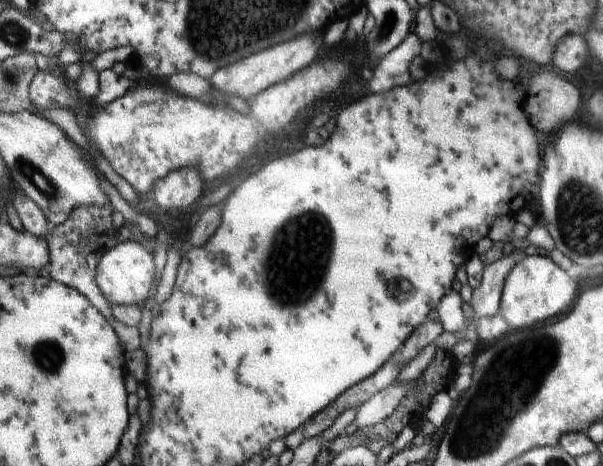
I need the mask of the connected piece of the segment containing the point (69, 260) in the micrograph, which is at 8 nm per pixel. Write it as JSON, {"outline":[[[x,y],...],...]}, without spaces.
{"outline":[[[110,205],[78,207],[73,210],[73,213],[66,219],[66,222],[56,225],[54,236],[47,241],[50,257],[50,278],[63,285],[73,287],[77,291],[81,291],[86,298],[89,298],[89,301],[109,319],[109,322],[113,323],[114,330],[117,331],[122,344],[126,346],[126,350],[134,352],[136,348],[140,348],[138,329],[127,327],[114,318],[111,304],[106,300],[105,294],[100,290],[95,279],[99,260],[107,251],[109,244],[114,244],[115,241],[111,236],[119,230],[110,230],[108,228],[112,226],[112,213],[113,208]]]}

